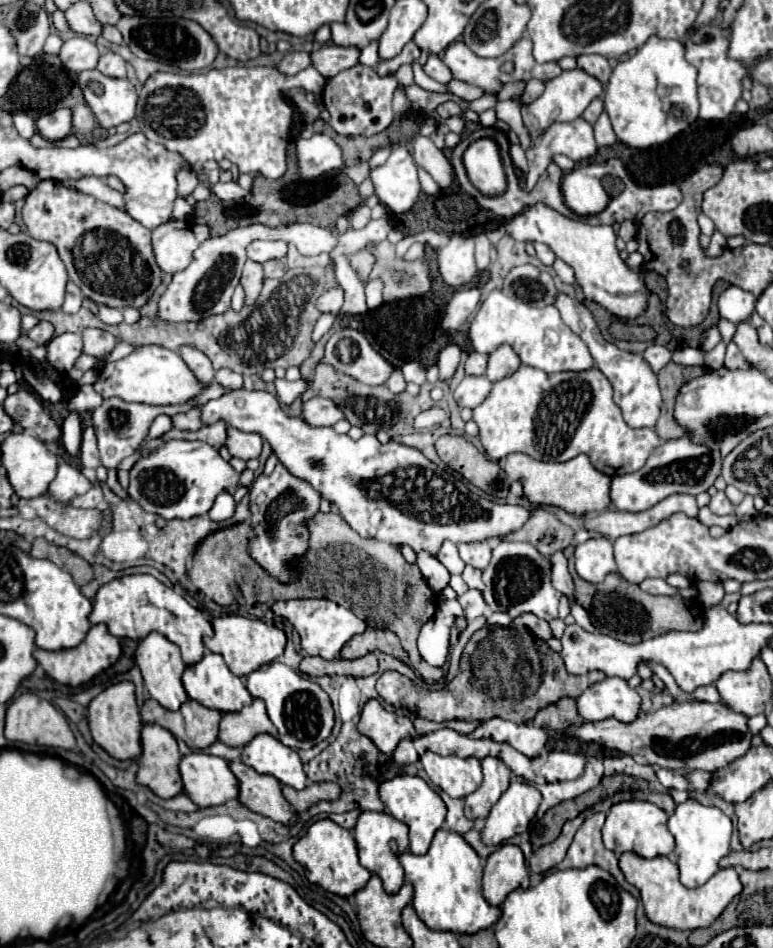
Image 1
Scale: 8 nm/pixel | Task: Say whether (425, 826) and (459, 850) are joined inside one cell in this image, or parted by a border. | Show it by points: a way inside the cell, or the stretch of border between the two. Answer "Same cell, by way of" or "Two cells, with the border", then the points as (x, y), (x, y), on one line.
Two cells, with the border (408, 852), (413, 853), (413, 855), (425, 855), (433, 842), (435, 833), (443, 828)

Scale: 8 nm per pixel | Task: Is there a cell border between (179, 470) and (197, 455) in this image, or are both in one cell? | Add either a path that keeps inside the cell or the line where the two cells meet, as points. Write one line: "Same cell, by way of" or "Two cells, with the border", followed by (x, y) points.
Same cell, by way of (185, 459)

